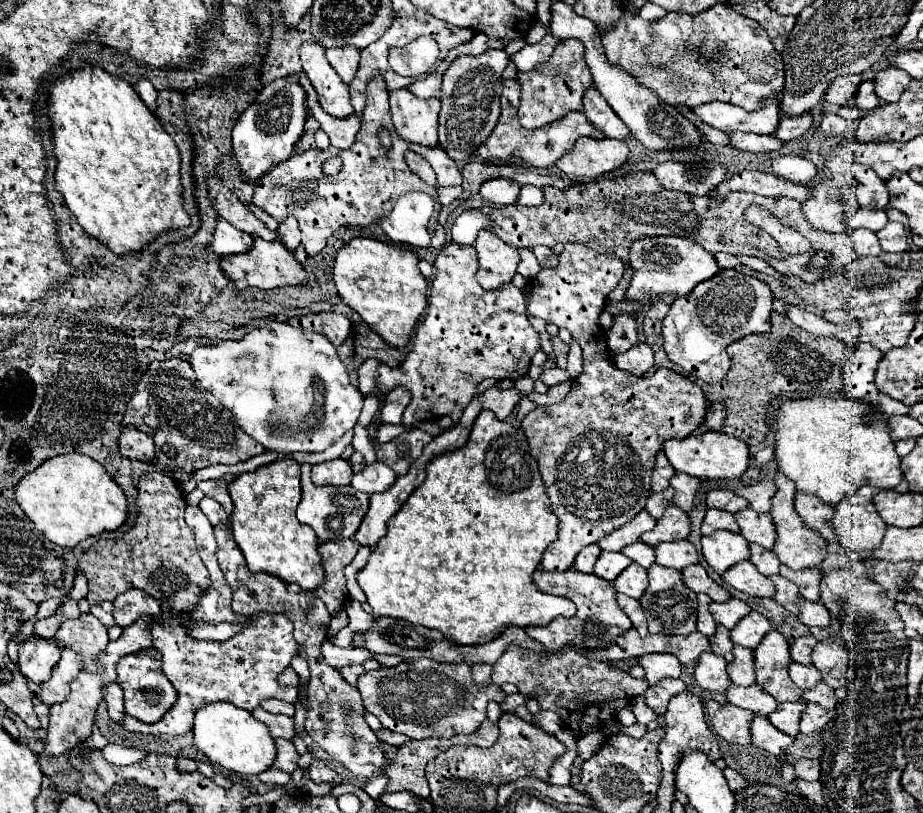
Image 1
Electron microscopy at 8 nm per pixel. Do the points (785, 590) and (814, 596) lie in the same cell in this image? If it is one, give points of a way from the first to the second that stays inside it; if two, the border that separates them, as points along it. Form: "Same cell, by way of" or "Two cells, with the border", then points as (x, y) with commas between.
Two cells, with the border (779, 573), (780, 576), (783, 576), (784, 578), (786, 578), (786, 580), (790, 580), (790, 582), (794, 582), (794, 584), (798, 585), (800, 598)

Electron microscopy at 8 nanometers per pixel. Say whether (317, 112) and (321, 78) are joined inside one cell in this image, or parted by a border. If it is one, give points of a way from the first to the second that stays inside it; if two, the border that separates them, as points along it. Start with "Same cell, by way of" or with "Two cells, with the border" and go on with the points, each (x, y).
Two cells, with the border (303, 71), (310, 79), (312, 86), (314, 86), (318, 102), (326, 114), (330, 114), (334, 118), (349, 118), (355, 115)

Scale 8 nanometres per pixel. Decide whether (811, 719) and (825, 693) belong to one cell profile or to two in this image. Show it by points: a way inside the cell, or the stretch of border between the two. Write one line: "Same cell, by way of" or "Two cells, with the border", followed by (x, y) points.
Two cells, with the border (806, 702), (813, 702), (819, 704), (820, 706), (822, 706), (822, 708), (825, 708), (828, 711)

